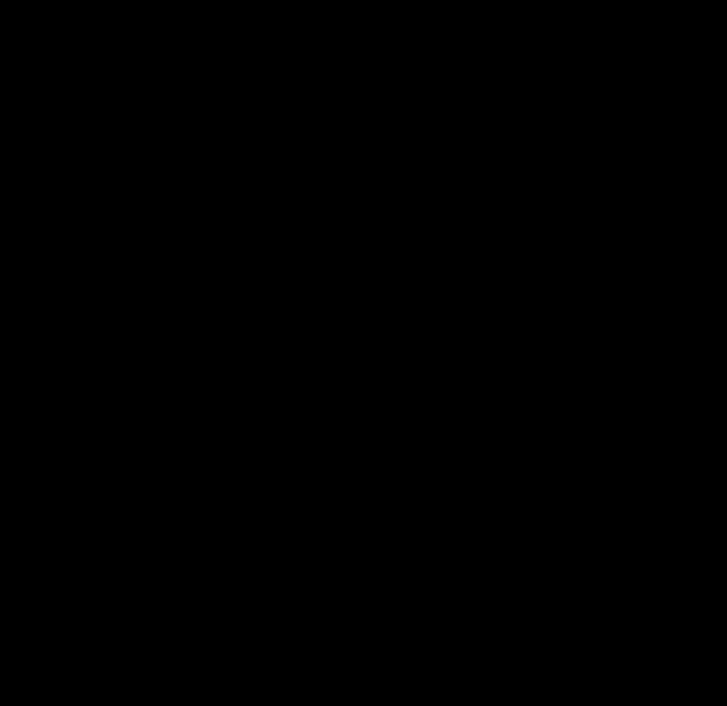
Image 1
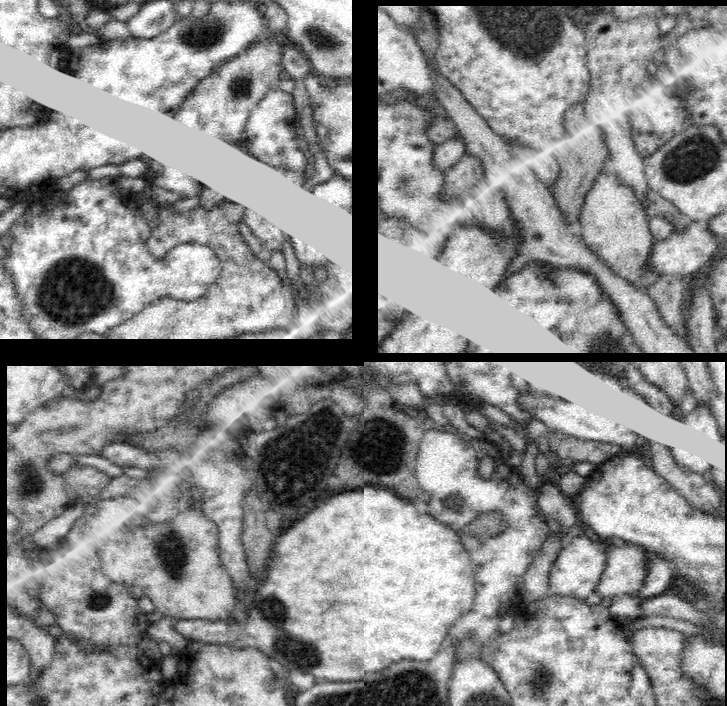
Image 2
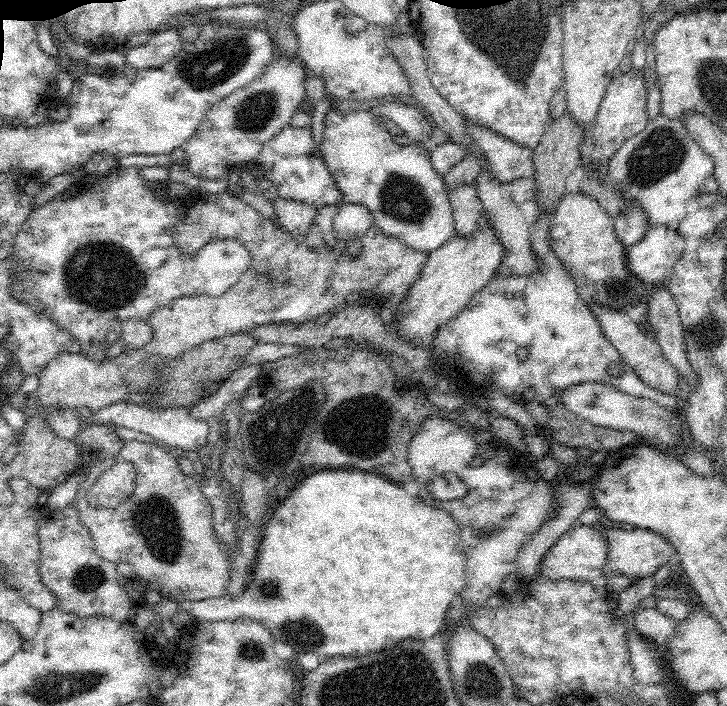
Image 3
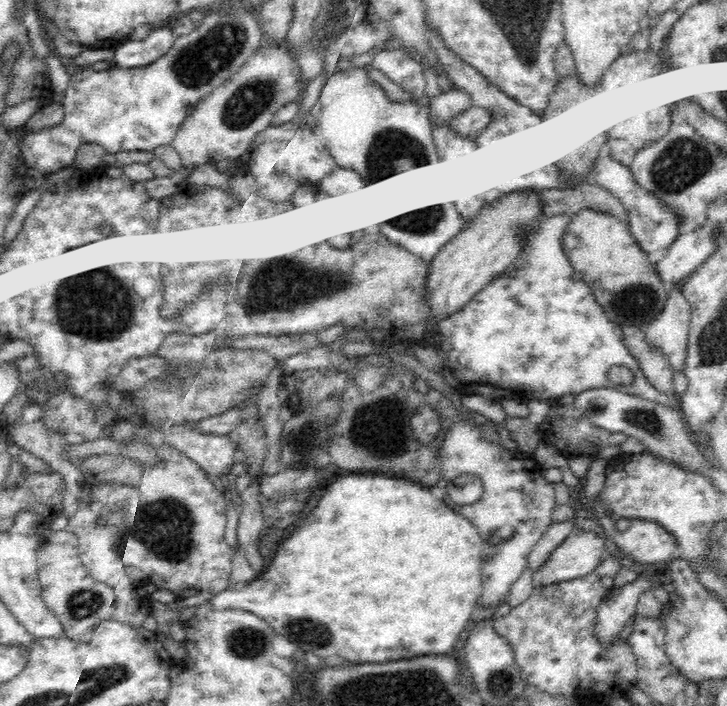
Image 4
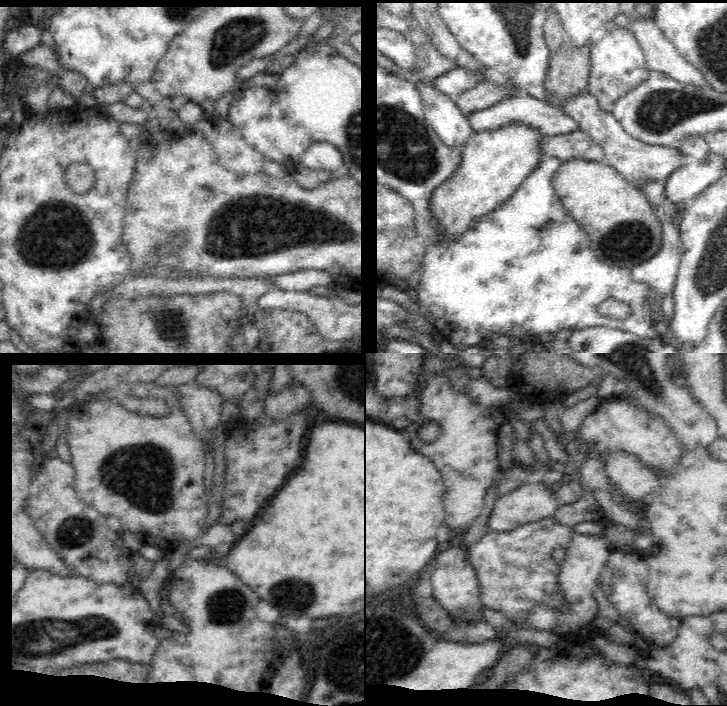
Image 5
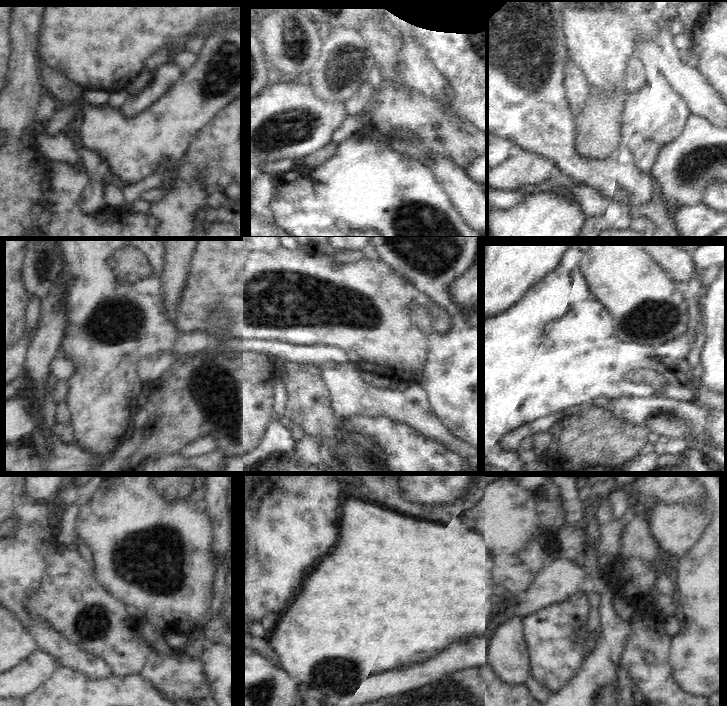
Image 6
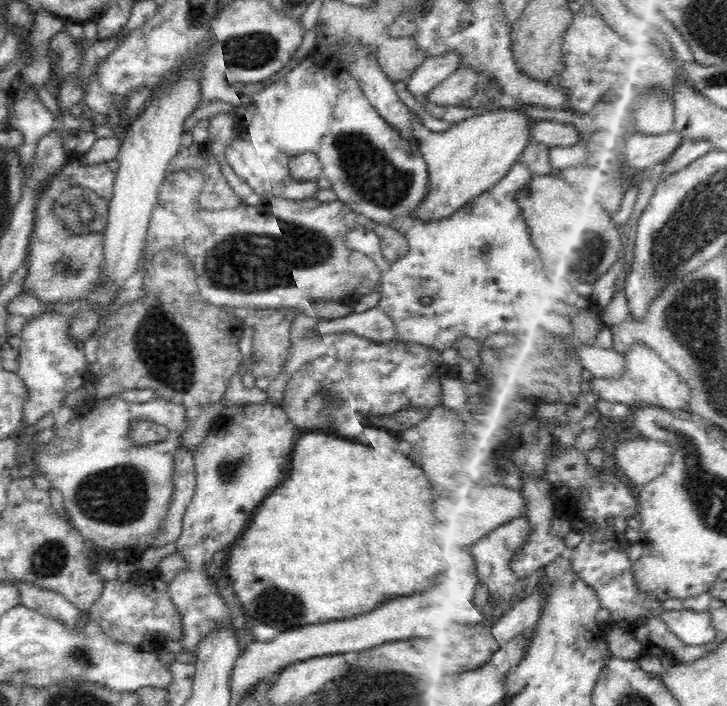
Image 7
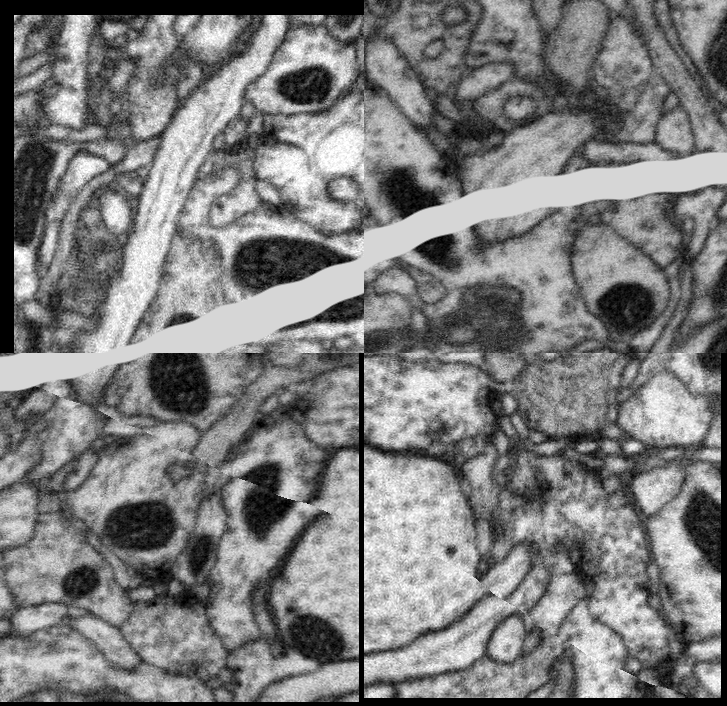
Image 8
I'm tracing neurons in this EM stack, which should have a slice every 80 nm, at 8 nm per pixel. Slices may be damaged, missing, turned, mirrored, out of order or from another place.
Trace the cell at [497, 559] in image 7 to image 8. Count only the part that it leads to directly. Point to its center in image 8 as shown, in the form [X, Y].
[526, 597]

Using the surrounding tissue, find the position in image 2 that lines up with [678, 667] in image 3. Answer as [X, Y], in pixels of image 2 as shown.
[677, 678]

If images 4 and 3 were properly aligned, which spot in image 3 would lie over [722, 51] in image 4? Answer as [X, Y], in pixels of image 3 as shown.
[711, 59]

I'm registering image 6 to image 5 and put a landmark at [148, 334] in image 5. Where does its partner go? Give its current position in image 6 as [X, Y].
[198, 404]

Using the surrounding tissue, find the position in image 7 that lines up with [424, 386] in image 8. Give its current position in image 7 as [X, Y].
[381, 358]

